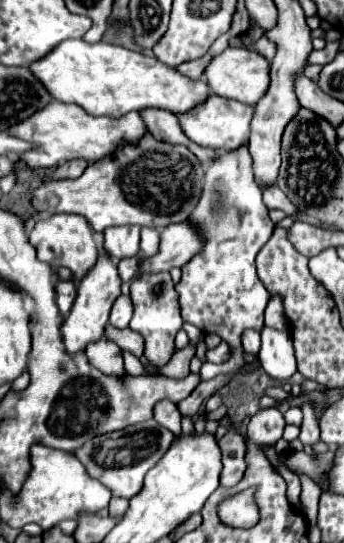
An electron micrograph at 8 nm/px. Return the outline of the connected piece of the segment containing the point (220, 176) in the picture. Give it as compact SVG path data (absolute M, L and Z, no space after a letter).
M247 147L231 151L231 153L221 153L219 159L209 165L209 169L205 173L205 181L203 181L201 201L189 219L191 221L201 219L201 225L205 225L205 237L209 237L209 241L205 243L205 249L201 253L197 253L197 257L193 257L189 261L189 265L183 265L183 269L181 269L183 275L175 287L179 293L181 317L183 317L183 321L203 329L205 333L217 333L231 347L231 359L227 363L221 363L221 365L203 363L201 373L199 373L201 379L213 379L217 375L233 375L233 373L237 373L237 369L241 369L245 365L245 357L243 357L245 351L241 345L241 335L247 329L255 329L255 331L263 329L263 311L271 299L269 291L257 277L255 257L257 257L259 249L269 241L275 225L267 215L267 207L261 201L261 189L253 179L251 157L249 157Z

